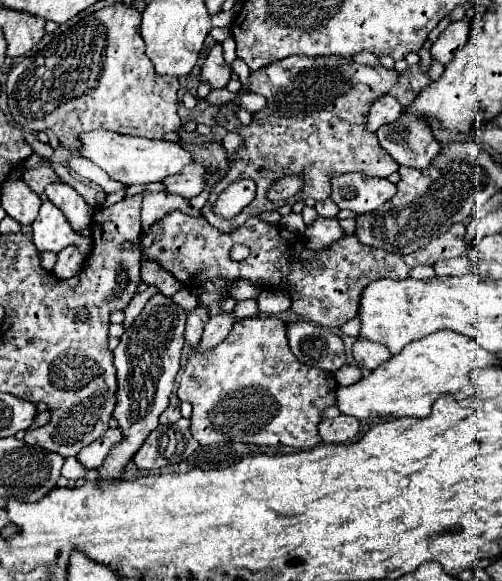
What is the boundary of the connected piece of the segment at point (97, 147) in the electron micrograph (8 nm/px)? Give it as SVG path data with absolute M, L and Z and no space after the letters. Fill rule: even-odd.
M91 130L79 134L79 154L97 166L101 166L113 180L133 186L133 184L149 184L161 182L167 176L177 174L185 164L191 164L191 154L183 150L179 144L163 142L163 140L149 140L149 138L135 138L123 136L109 130Z

